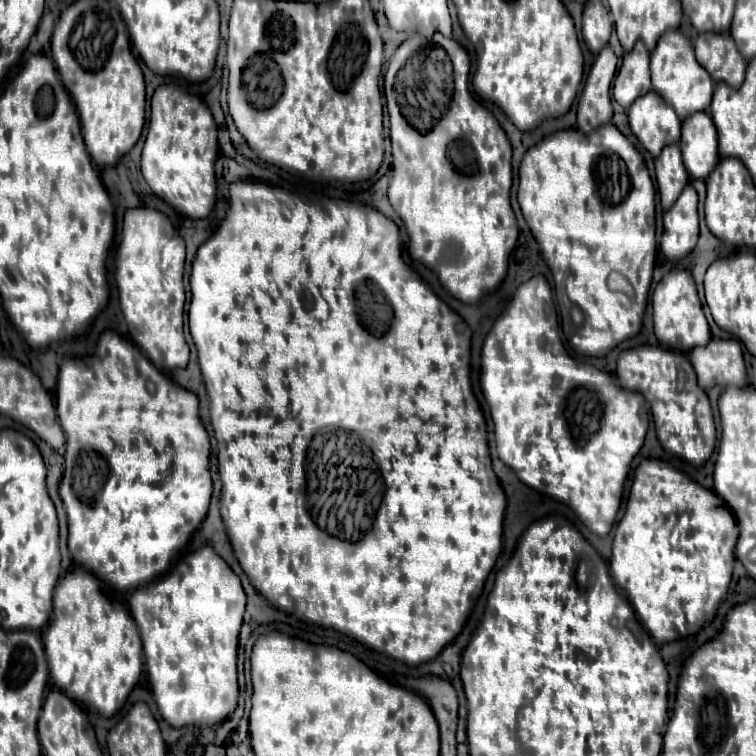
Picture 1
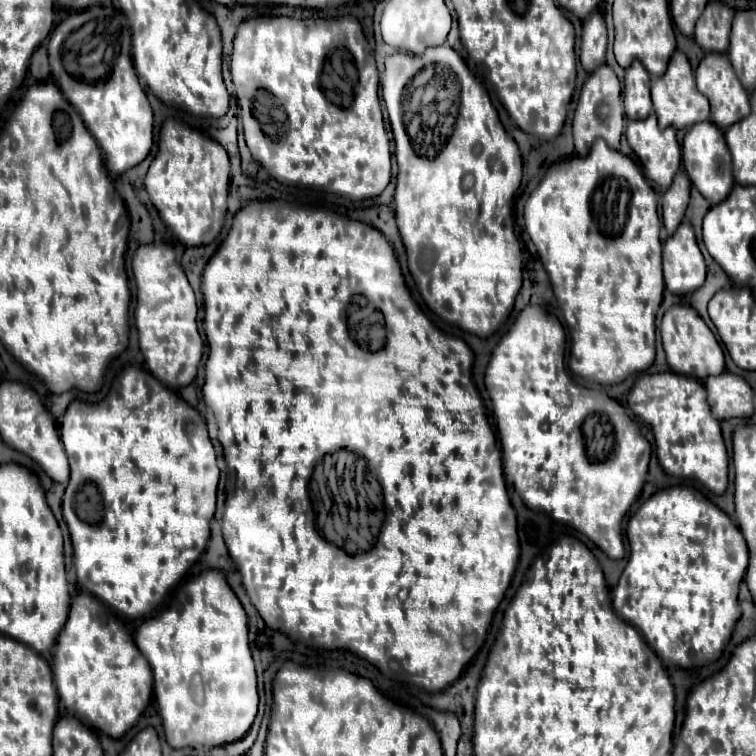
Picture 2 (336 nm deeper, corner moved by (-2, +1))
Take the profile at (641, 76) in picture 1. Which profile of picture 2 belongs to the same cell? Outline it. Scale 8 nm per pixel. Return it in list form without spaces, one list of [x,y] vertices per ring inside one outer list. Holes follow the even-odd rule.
[[[632,62],[624,76],[624,112],[630,120],[648,118],[652,112],[650,74],[640,62]]]

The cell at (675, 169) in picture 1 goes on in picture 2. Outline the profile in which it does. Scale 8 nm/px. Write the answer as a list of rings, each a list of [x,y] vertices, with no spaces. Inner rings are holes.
[[[678,172],[672,186],[662,196],[662,220],[670,236],[676,232],[676,228],[684,220],[688,198],[690,198],[690,180],[684,172]]]

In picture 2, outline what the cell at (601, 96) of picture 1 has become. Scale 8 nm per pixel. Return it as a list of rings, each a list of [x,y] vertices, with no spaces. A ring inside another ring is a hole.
[[[604,64],[588,76],[588,80],[582,88],[576,112],[574,112],[574,122],[572,122],[574,146],[576,146],[578,156],[588,154],[588,150],[596,138],[604,138],[608,142],[608,146],[612,146],[612,150],[618,150],[622,130],[624,130],[624,108],[622,108],[620,92],[622,92],[620,82],[610,66]]]

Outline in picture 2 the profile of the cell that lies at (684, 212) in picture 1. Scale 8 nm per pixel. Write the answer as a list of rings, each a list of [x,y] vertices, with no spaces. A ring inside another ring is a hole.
[[[688,222],[680,224],[676,234],[664,242],[664,282],[666,290],[686,296],[704,286],[706,264],[698,248],[694,230]]]

